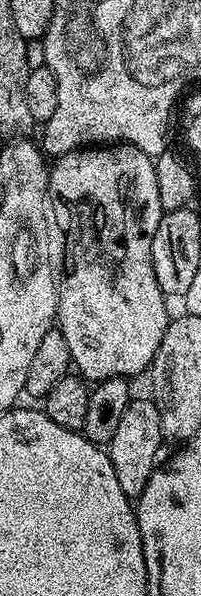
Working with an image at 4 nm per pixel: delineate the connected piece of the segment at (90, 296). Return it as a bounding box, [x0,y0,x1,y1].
[50,144,172,384]

